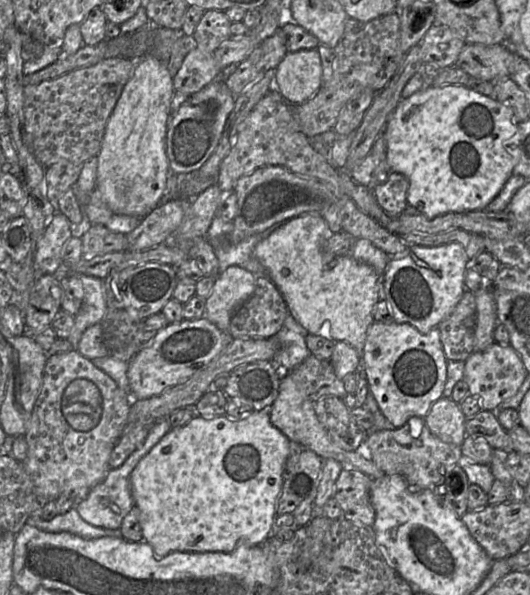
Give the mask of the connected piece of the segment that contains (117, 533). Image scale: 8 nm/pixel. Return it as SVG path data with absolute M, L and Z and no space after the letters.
M75 507L50 521L44 521L41 517L29 517L27 524L45 532L69 532L86 539L98 539L102 537L122 538L120 529L105 529L85 522Z

